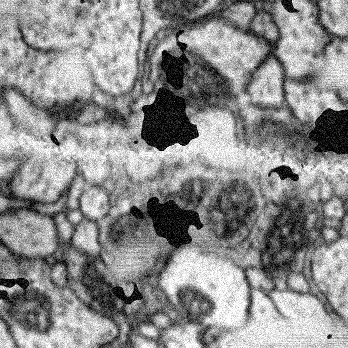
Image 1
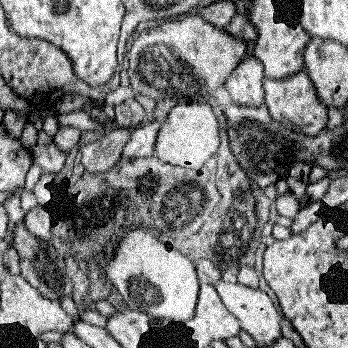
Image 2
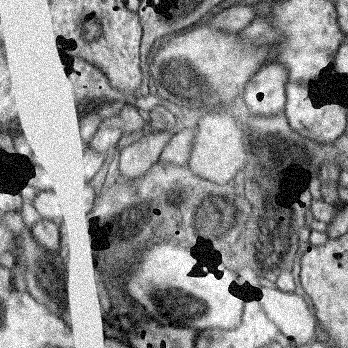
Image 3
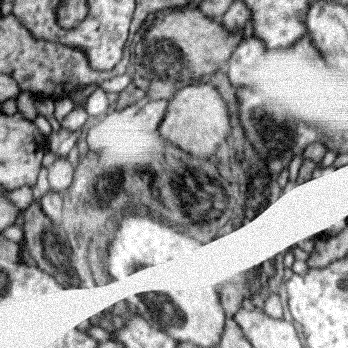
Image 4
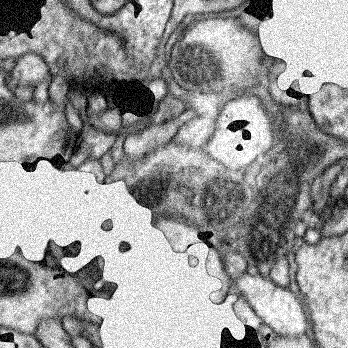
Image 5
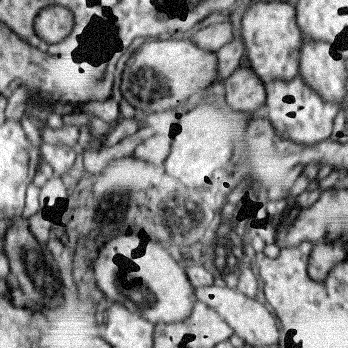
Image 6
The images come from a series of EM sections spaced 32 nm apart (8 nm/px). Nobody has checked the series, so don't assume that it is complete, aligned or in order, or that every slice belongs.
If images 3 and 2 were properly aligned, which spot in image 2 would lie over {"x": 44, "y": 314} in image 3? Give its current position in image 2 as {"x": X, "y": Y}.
{"x": 39, "y": 297}

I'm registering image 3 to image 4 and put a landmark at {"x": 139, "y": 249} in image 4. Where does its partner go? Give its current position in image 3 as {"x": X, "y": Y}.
{"x": 159, "y": 269}

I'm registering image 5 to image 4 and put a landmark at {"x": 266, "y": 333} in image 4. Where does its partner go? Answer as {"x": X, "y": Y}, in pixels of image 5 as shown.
{"x": 270, "y": 300}

